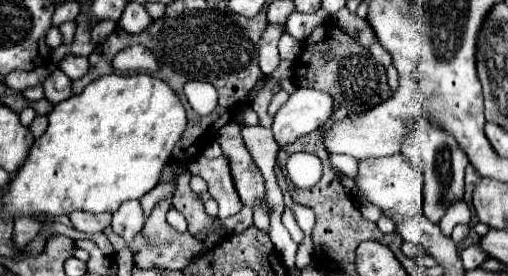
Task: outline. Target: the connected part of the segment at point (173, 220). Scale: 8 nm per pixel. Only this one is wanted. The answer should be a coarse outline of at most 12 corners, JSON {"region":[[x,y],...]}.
{"region":[[176,208],[168,212],[168,224],[186,232],[186,218]]}

